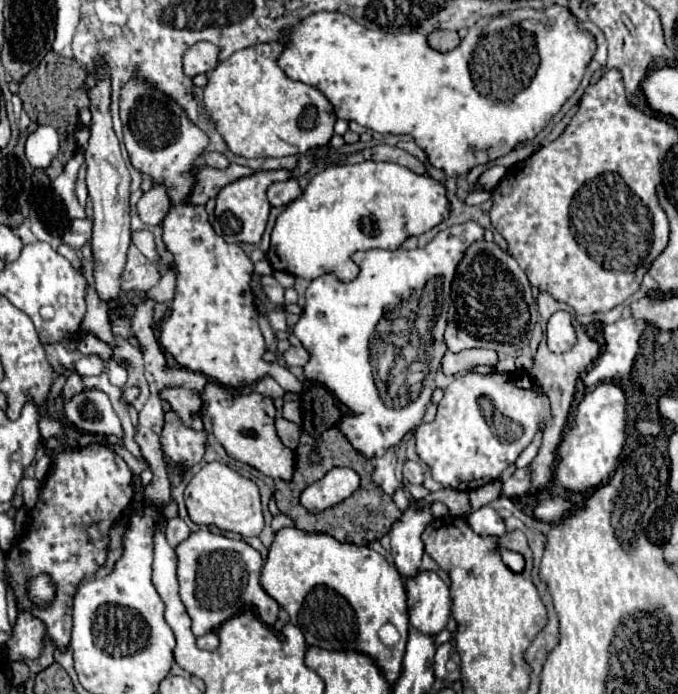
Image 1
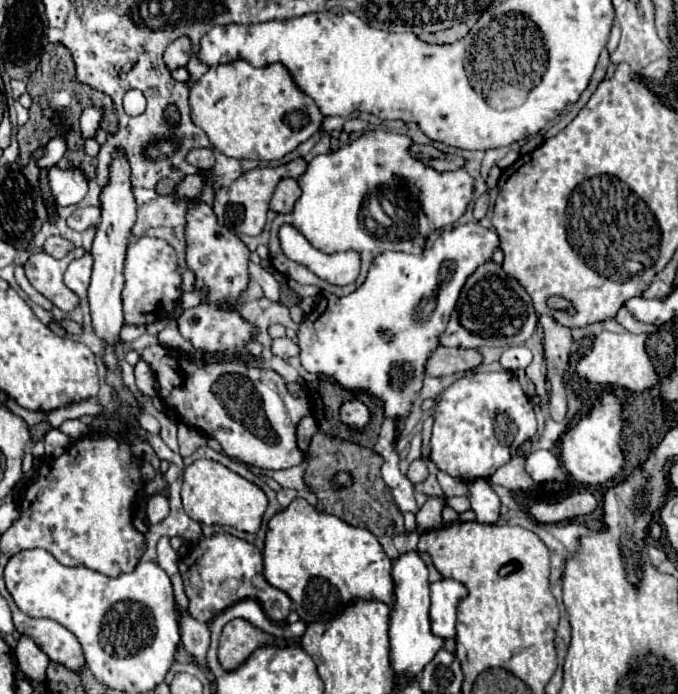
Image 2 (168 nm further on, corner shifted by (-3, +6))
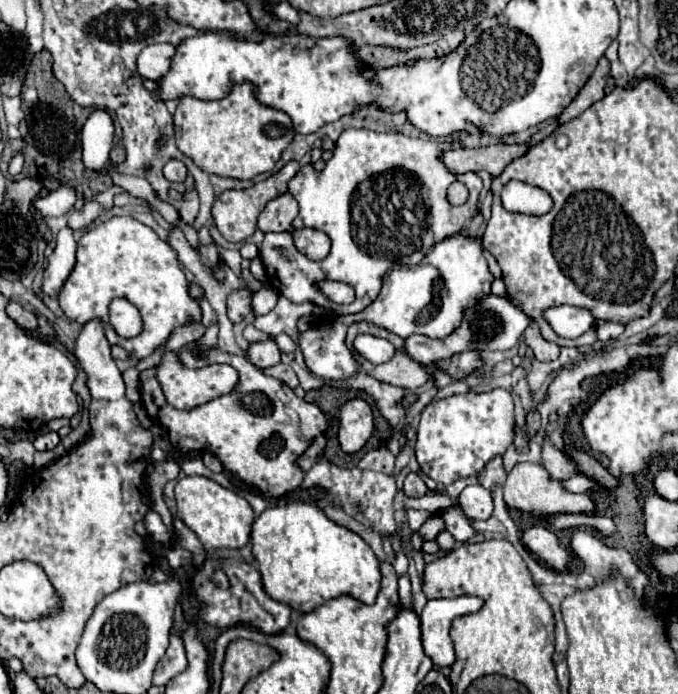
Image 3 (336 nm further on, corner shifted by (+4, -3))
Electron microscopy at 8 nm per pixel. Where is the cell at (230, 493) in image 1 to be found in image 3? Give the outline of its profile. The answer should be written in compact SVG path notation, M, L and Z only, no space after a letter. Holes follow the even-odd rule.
M187 475L175 485L175 501L177 501L177 517L199 537L207 551L213 549L241 549L251 537L251 525L255 521L253 507L235 491L221 487L219 483L201 477Z

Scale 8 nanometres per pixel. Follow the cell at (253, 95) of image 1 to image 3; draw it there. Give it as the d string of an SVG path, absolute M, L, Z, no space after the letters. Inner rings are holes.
M237 83L229 95L215 101L185 95L179 99L173 119L177 147L187 157L211 175L235 179L253 179L271 171L297 133L287 113L257 101L257 87L253 83Z

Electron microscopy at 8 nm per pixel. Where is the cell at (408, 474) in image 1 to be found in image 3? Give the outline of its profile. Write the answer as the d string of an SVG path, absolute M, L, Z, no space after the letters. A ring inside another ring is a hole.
M409 473L403 481L403 493L407 497L421 497L427 493L427 485L423 483L423 479L417 473Z

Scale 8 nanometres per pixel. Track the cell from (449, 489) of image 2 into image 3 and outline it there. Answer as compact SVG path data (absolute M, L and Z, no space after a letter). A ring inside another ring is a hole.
M451 505L451 507L443 509L441 517L445 519L445 527L455 537L455 541L467 543L475 535L475 529L471 527L471 521L465 517L465 513L461 511L459 505Z

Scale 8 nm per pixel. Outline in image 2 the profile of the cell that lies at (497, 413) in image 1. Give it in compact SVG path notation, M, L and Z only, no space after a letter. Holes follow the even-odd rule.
M474 372L458 378L442 392L432 416L432 462L464 482L490 478L512 458L522 442L536 434L532 402L512 372Z

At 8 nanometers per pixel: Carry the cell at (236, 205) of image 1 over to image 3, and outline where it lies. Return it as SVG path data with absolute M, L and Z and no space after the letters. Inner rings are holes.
M289 161L279 173L271 175L269 179L265 181L259 181L247 189L229 189L225 193L221 193L215 203L213 203L213 221L215 221L215 227L219 229L219 233L231 241L231 243L243 243L245 239L249 239L255 229L257 229L257 217L259 213L263 211L263 207L267 205L267 201L271 201L273 197L281 195L287 191L287 181L299 171L299 163L297 161Z

